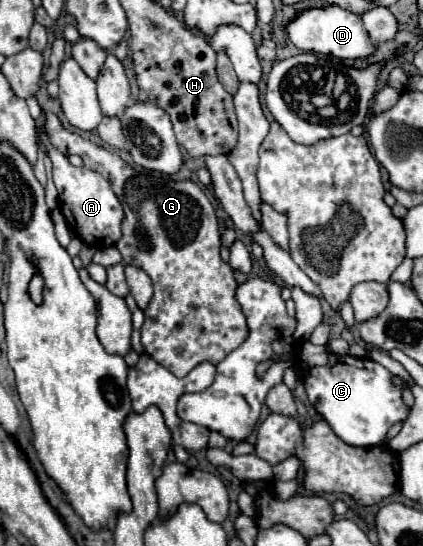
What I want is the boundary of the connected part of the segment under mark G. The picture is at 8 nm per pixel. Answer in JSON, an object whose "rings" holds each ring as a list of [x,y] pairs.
{"rings":[[[55,114],[47,118],[45,130],[49,142],[61,154],[65,156],[79,154],[83,158],[83,166],[107,178],[115,196],[123,206],[123,214],[125,214],[121,224],[123,236],[115,246],[123,256],[123,264],[139,266],[151,276],[153,290],[155,290],[145,310],[145,322],[141,326],[141,344],[145,352],[153,360],[159,360],[159,364],[171,370],[175,376],[185,376],[201,362],[219,364],[229,352],[233,352],[233,348],[237,348],[247,338],[247,322],[241,312],[241,304],[235,298],[237,282],[233,278],[233,270],[229,264],[221,260],[219,254],[221,236],[219,236],[217,216],[203,190],[193,182],[173,182],[169,178],[153,178],[153,176],[149,184],[149,174],[141,174],[133,170],[117,154],[81,138],[75,132],[65,130]]]}

